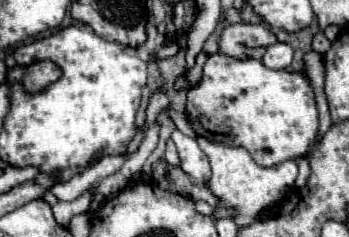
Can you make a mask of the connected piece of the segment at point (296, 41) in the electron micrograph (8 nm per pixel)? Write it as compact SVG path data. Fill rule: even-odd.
M312 22L310 26L306 26L298 32L290 32L290 34L284 32L284 42L294 48L294 62L292 62L292 66L288 66L288 72L302 72L302 56L304 56L304 52L310 50L312 36L318 30L320 30L318 22Z

